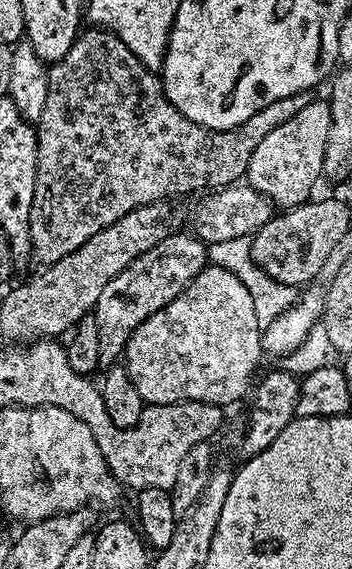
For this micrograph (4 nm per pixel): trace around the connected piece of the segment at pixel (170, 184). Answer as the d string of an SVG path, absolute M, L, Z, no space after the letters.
M101 28L89 29L83 29L66 55L59 62L55 62L49 67L48 100L44 104L44 113L41 114L40 120L36 124L38 163L36 164L36 188L34 189L32 208L30 209L30 249L33 257L35 259L38 257L42 261L41 265L43 267L51 266L54 262L62 260L64 256L68 256L70 252L75 252L101 229L108 228L126 213L132 212L133 209L159 202L162 199L177 199L177 194L194 194L197 190L213 192L241 183L248 172L252 152L256 152L260 143L275 128L280 128L280 124L288 124L288 120L292 120L292 116L296 116L296 112L300 112L300 108L308 108L308 104L312 100L312 94L309 90L292 96L284 96L284 100L275 100L273 104L268 104L268 108L260 108L260 112L256 112L256 116L248 116L248 120L244 120L244 124L234 126L231 130L209 130L206 126L188 120L188 116L181 114L170 103L168 96L162 90L161 77L155 71L145 67L113 32Z

